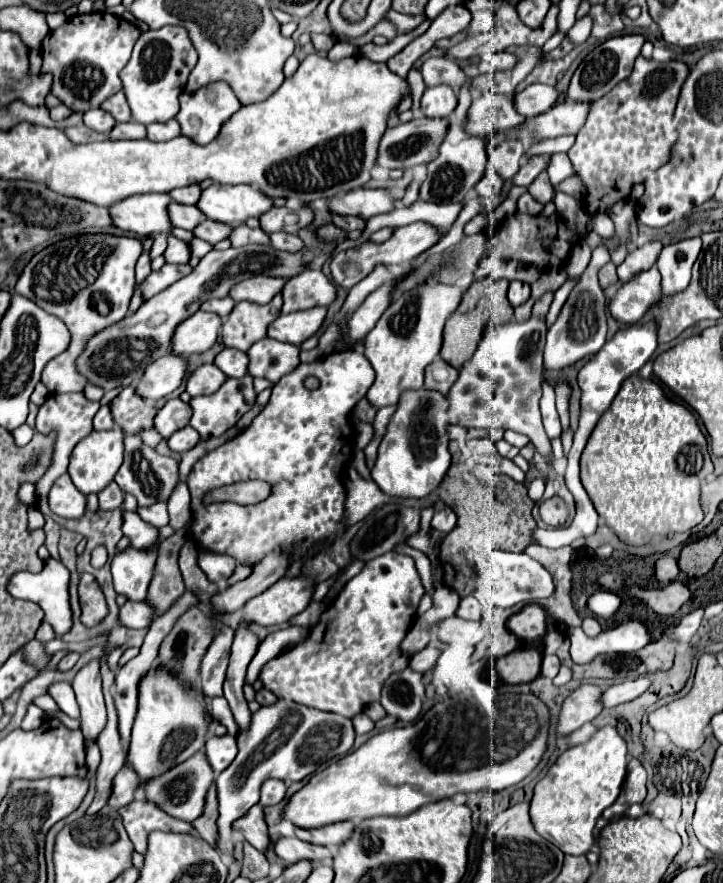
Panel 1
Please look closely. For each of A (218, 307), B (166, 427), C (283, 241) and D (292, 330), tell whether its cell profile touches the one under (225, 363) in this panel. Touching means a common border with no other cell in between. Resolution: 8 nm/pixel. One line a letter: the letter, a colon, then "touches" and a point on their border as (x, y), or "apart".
A: apart
B: apart
C: apart
D: apart

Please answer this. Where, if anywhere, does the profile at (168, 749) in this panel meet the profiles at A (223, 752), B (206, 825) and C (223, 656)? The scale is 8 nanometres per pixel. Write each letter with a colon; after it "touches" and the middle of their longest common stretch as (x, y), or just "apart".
A: touches (205, 742)
B: apart
C: touches (204, 694)

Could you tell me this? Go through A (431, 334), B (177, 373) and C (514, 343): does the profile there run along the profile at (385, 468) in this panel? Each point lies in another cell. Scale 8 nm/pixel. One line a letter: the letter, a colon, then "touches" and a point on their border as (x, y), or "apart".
A: touches (405, 390)
B: apart
C: touches (447, 408)

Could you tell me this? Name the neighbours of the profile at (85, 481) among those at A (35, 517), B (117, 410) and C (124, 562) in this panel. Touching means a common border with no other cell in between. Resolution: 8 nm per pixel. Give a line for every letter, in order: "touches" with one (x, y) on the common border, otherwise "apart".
A: apart
B: touches (121, 430)
C: apart

